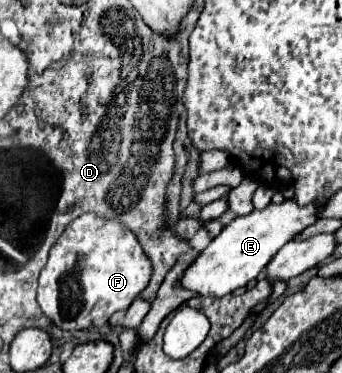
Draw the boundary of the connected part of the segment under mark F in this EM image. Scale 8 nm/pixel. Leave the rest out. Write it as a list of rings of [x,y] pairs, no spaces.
[[[83,213],[67,225],[59,241],[51,247],[39,277],[37,303],[59,329],[103,327],[115,311],[127,309],[147,287],[151,271],[151,261],[125,225]]]

